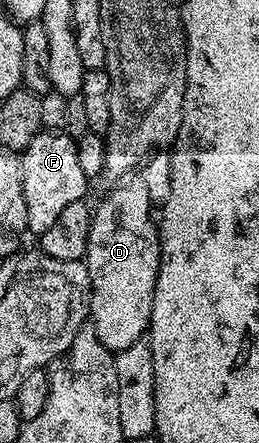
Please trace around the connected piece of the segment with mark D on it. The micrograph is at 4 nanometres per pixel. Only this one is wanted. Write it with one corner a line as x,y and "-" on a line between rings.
160,151
148,157
120,185
123,186
113,190
99,206
97,204
94,206
85,258
91,280
89,325
94,329
97,339
101,339
101,343
105,343
105,347
114,354
120,353
125,347
133,347
133,343
144,340
151,323
155,284
159,279
161,260
159,218
163,204
169,199
171,191
170,156

